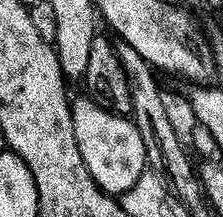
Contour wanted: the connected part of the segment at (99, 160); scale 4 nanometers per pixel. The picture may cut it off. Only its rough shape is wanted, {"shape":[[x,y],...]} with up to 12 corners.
{"shape":[[92,96],[72,101],[75,142],[110,196],[147,172],[141,129]]}

